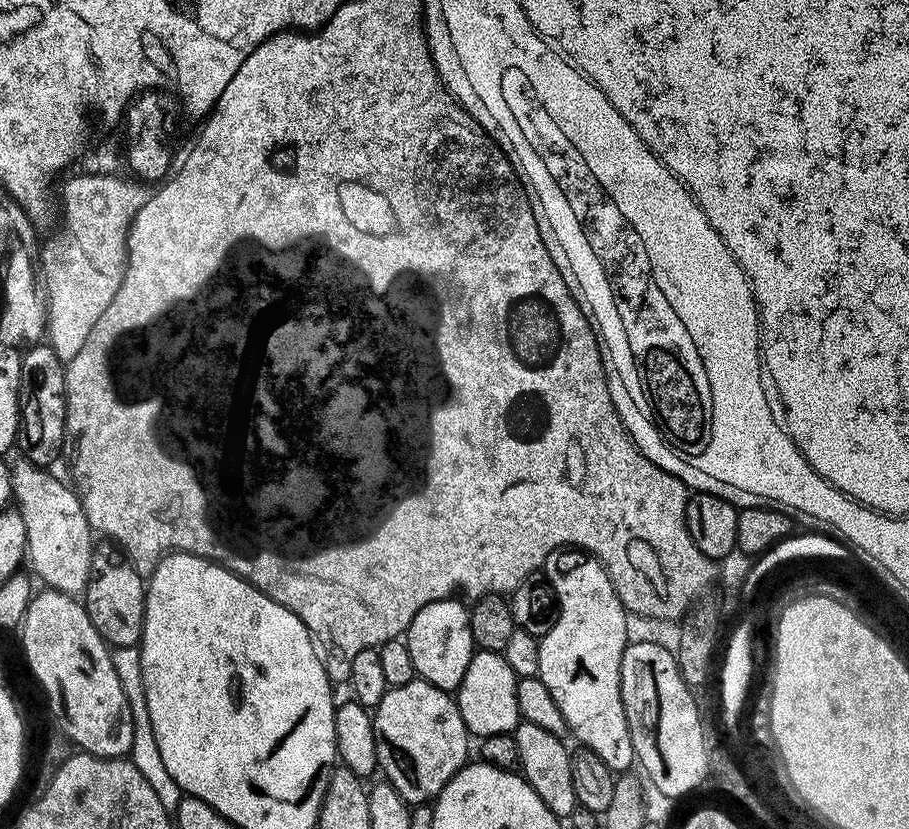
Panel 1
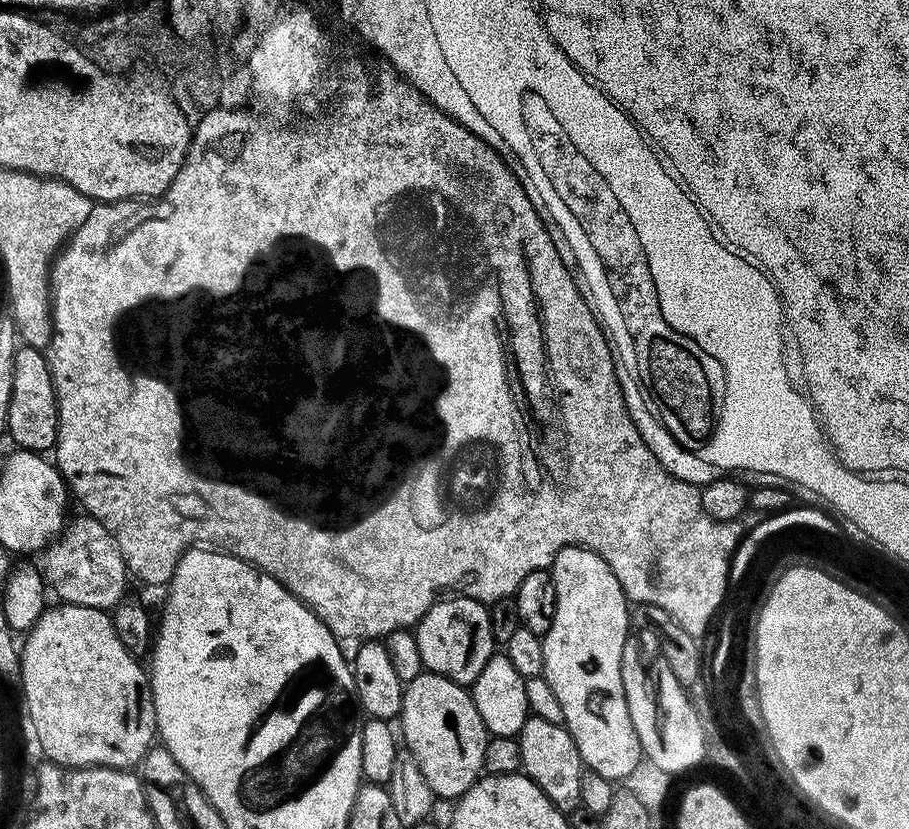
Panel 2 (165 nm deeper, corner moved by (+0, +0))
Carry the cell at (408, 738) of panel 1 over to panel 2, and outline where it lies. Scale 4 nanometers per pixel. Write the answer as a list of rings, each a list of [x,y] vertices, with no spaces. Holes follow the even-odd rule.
[[[425,670],[418,674],[414,682],[404,685],[398,732],[402,737],[403,747],[408,748],[414,762],[418,762],[418,770],[422,770],[422,778],[426,778],[433,797],[455,802],[462,794],[466,794],[466,790],[470,790],[470,786],[474,786],[477,780],[481,779],[484,772],[486,742],[490,733],[484,727],[482,716],[478,714],[478,706],[474,706],[472,693],[465,685],[456,684],[450,678],[439,676],[436,672]]]

